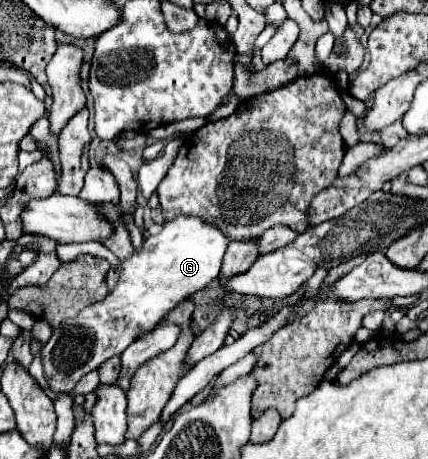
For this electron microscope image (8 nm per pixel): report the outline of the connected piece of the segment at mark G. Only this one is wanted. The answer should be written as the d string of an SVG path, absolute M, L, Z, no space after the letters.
M180 216L166 222L158 236L146 236L142 250L138 254L134 252L132 258L122 264L98 242L56 244L56 254L62 262L72 262L80 254L92 254L106 258L112 266L120 266L122 276L104 300L84 308L76 318L64 320L46 342L42 354L50 390L72 392L76 382L88 374L88 370L96 370L108 358L120 356L140 332L152 330L178 302L216 280L228 244L230 238L214 222L196 216Z

